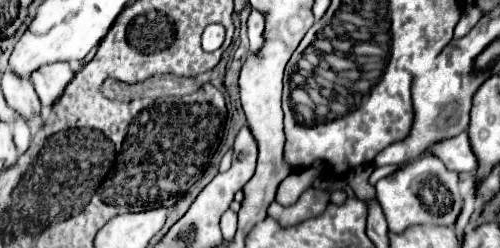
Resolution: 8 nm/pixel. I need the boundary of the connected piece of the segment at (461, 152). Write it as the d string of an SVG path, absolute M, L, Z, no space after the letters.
M466 132L450 140L440 140L438 144L434 144L434 148L428 148L428 152L440 158L446 164L446 168L454 172L474 172L476 170L476 156L472 154Z

